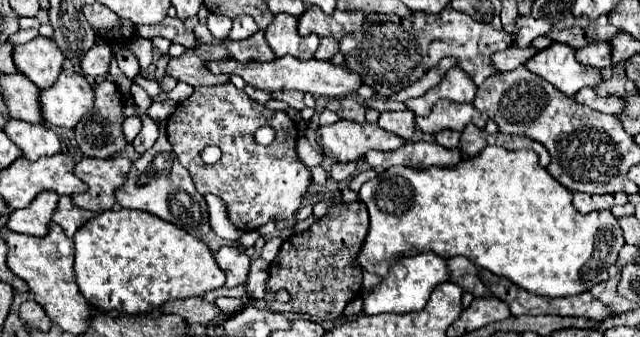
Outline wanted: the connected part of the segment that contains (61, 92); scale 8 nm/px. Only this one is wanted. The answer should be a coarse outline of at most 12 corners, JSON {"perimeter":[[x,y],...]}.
{"perimeter":[[73,69],[39,91],[43,123],[73,129],[93,87]]}

